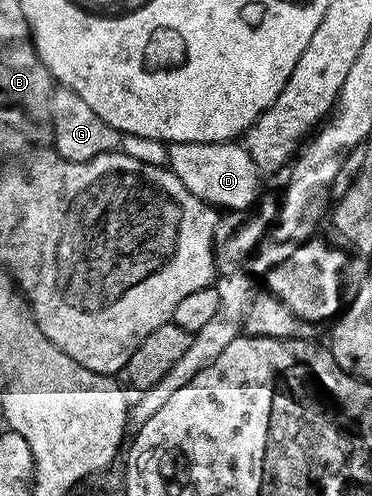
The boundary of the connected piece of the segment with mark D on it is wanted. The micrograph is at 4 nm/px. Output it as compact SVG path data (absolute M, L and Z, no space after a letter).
M186 141L174 143L168 147L167 166L204 203L210 203L217 209L229 207L236 213L244 213L255 208L261 198L260 166L248 152L248 148L236 141L227 143L207 143L206 141Z

